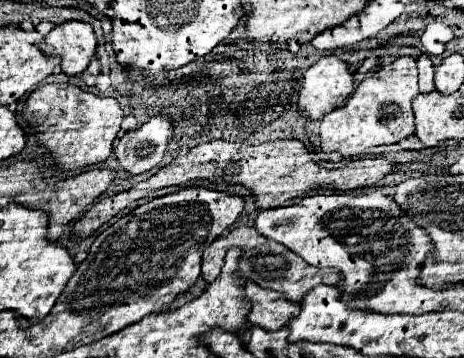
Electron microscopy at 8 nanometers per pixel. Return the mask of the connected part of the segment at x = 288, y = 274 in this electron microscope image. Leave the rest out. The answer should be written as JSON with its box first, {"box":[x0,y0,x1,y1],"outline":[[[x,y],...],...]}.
{"box":[202,226,342,302],"outline":[[[238,226],[234,230],[224,232],[222,236],[218,236],[206,250],[202,256],[202,278],[206,282],[214,282],[220,276],[222,264],[224,264],[224,254],[230,246],[234,244],[242,244],[242,248],[246,248],[246,256],[242,256],[242,264],[238,266],[238,272],[242,272],[242,276],[246,276],[248,280],[256,282],[258,286],[288,294],[294,302],[302,302],[302,298],[316,286],[320,284],[334,284],[340,286],[342,284],[342,276],[338,270],[334,268],[314,268],[310,264],[306,264],[298,254],[290,252],[286,246],[264,238],[262,234],[258,234],[258,230],[254,226]]]}

